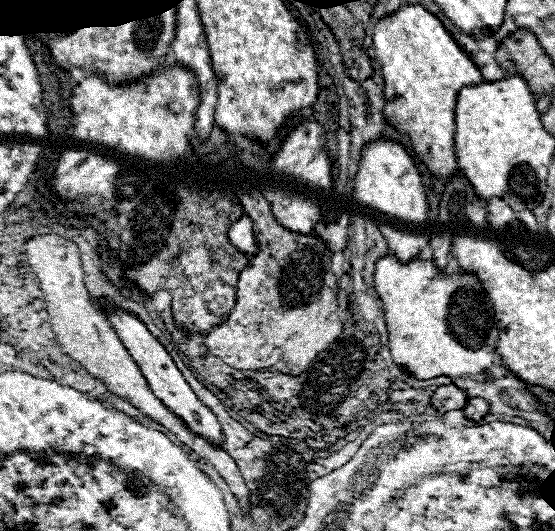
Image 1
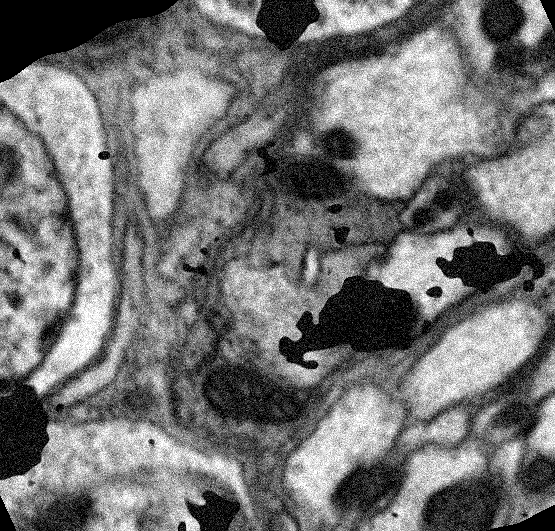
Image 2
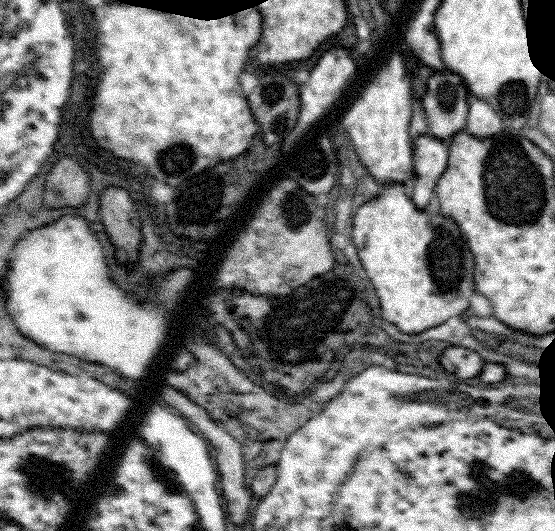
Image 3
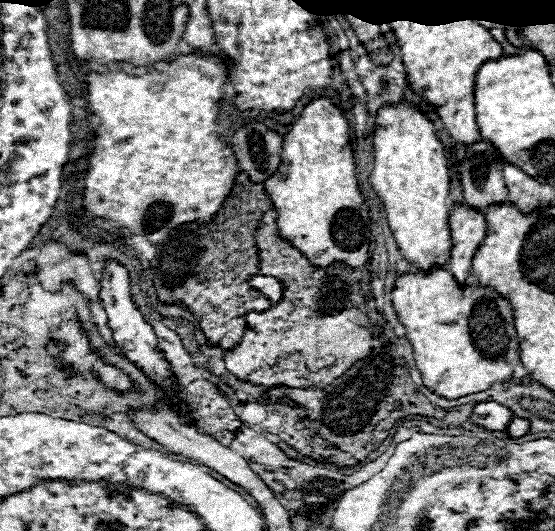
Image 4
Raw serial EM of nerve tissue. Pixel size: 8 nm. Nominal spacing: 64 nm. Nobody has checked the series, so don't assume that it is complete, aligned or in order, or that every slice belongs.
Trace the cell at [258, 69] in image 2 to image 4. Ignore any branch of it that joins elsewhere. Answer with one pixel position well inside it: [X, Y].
[57, 262]

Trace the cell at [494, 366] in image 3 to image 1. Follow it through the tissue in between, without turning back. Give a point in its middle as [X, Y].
[476, 408]

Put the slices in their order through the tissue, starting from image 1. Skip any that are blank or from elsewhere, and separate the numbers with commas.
1, 4, 2, 3

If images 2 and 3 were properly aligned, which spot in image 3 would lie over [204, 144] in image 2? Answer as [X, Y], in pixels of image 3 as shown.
[114, 284]

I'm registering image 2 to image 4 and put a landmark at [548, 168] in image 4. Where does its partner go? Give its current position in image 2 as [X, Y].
[532, 484]

